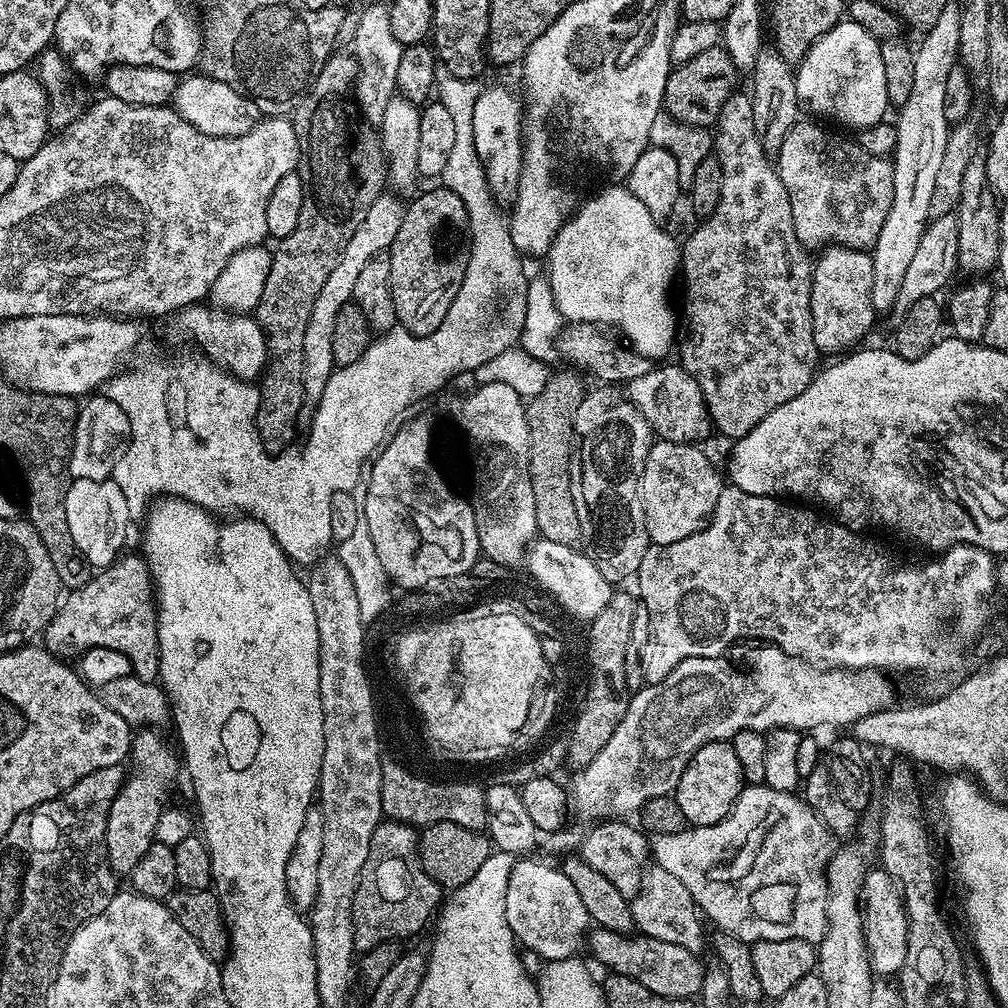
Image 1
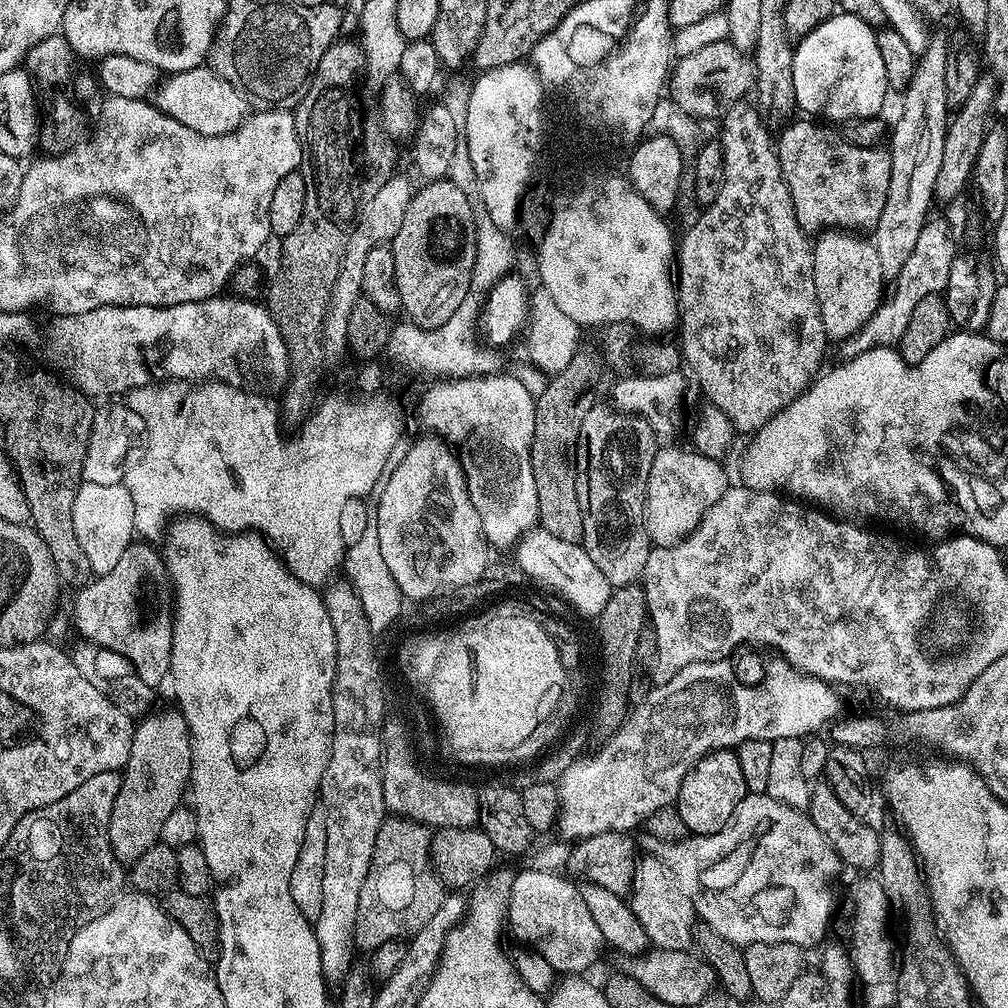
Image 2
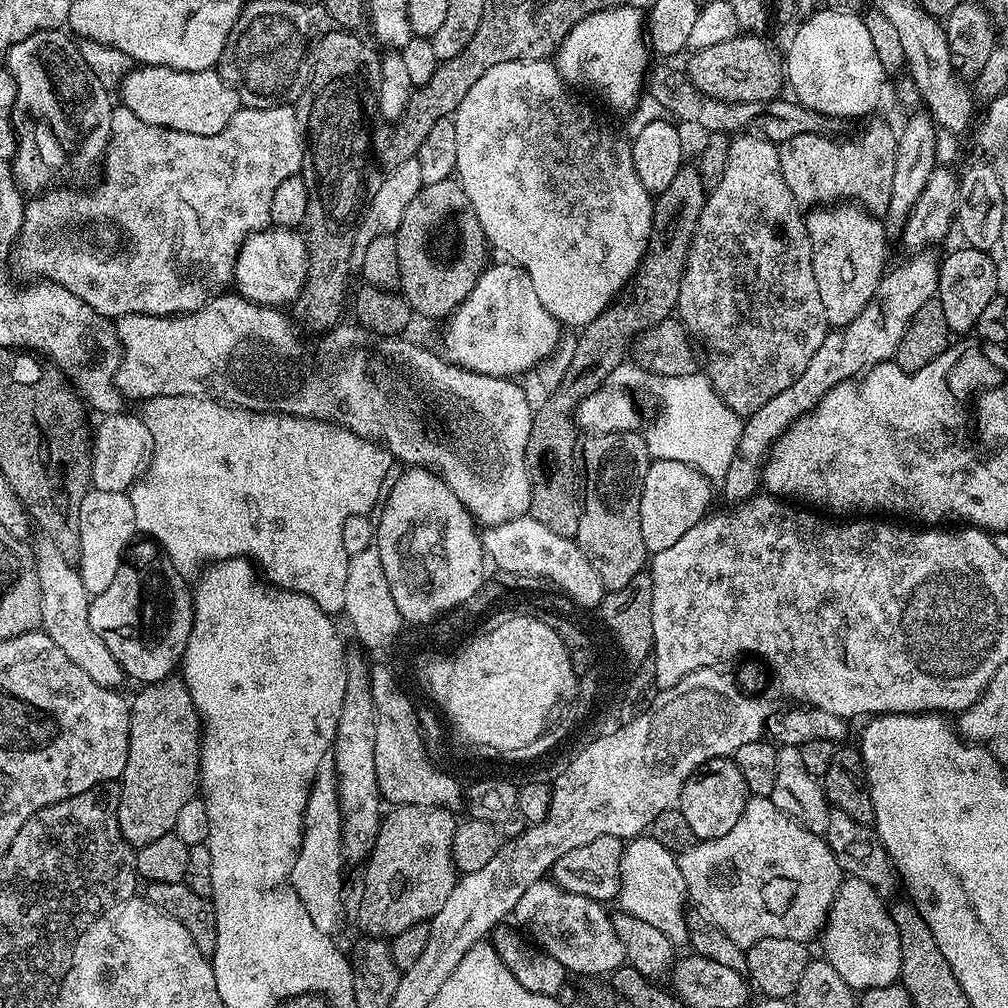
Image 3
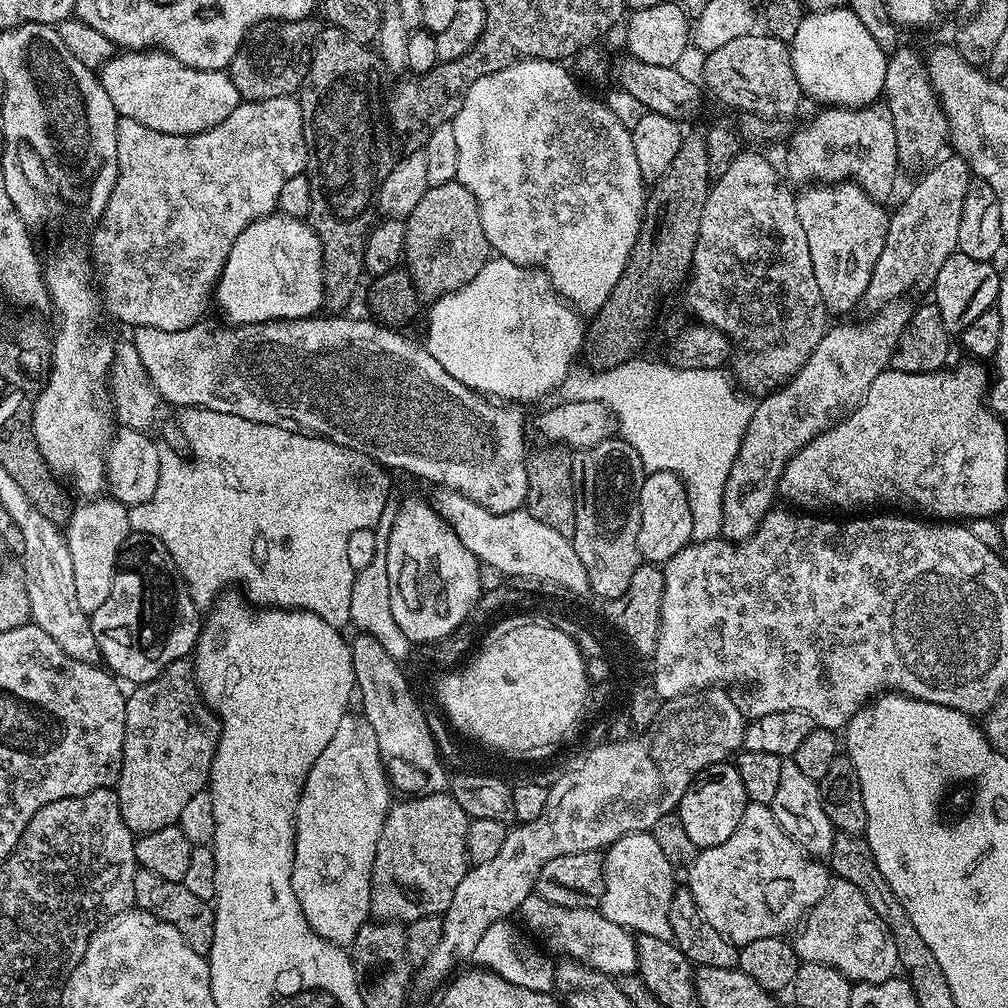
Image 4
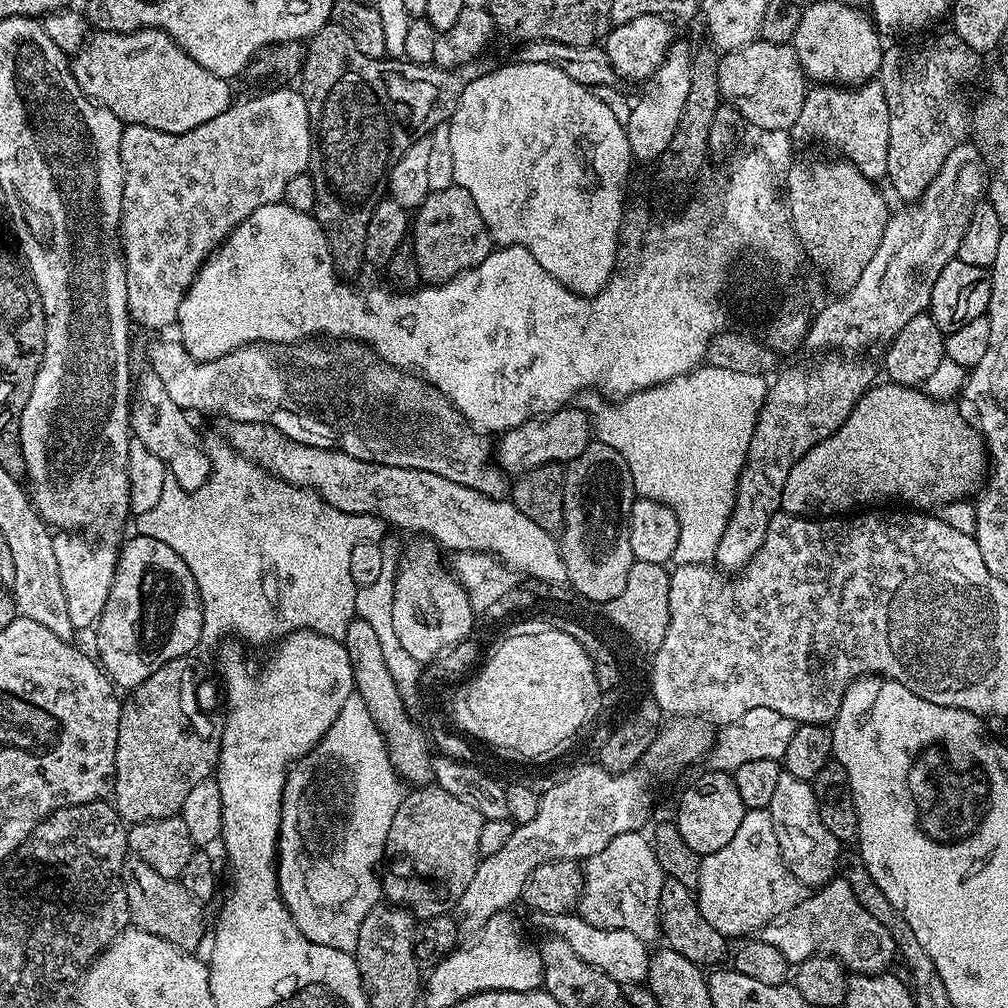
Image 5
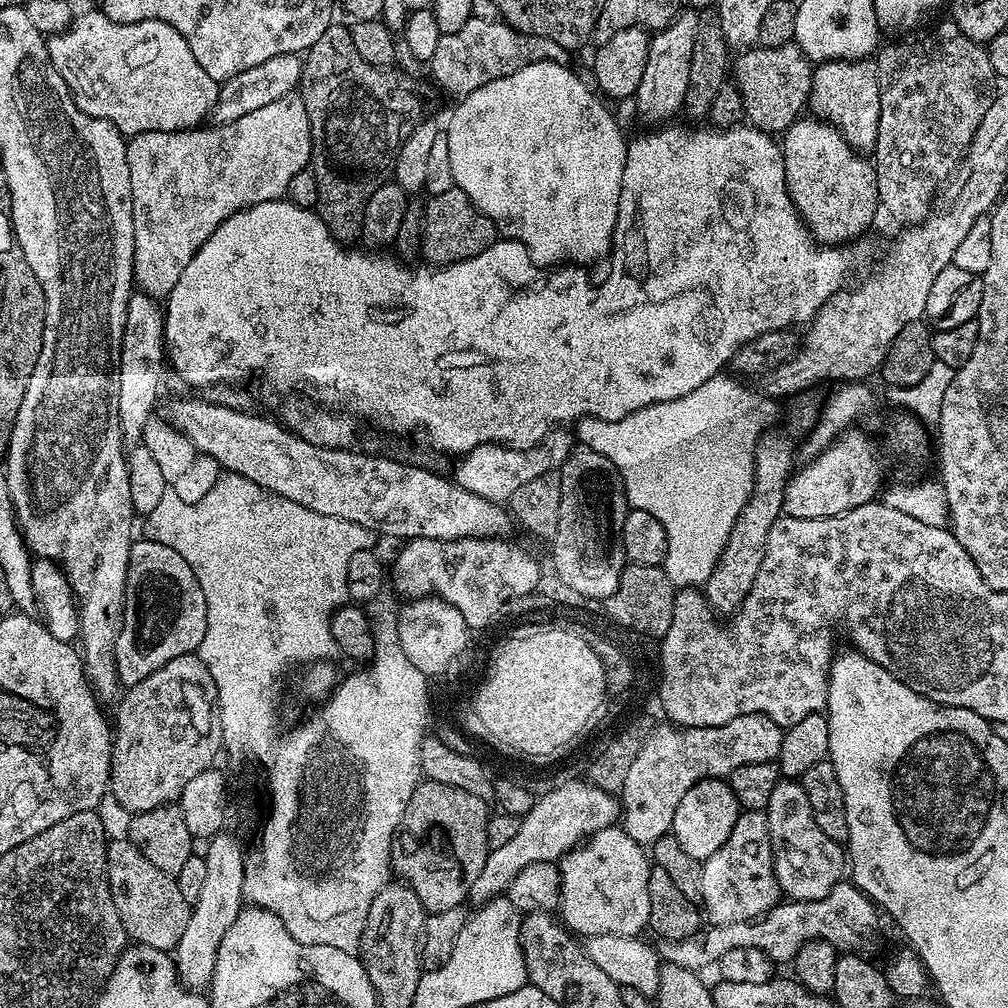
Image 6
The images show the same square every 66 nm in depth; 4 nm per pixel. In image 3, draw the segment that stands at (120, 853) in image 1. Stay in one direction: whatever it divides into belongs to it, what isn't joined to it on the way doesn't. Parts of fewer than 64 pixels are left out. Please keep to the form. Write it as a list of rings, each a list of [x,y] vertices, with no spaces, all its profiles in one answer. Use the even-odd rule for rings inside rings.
[[[179,675],[167,676],[156,684],[139,689],[141,692],[130,700],[130,738],[126,770],[120,785],[120,801],[114,810],[120,836],[133,849],[146,846],[157,838],[169,835],[178,822],[178,814],[186,802],[197,795],[200,786],[200,737],[202,725],[194,702]]]

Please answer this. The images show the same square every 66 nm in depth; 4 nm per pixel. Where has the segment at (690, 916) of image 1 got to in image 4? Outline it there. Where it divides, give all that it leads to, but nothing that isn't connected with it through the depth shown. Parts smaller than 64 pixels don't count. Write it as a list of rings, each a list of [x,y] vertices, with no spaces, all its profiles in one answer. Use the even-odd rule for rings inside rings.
[[[651,831],[635,832],[618,838],[603,853],[604,893],[598,910],[615,924],[641,936],[672,940],[670,930],[670,898],[676,893],[678,881],[674,865],[662,854],[662,846],[654,842]]]

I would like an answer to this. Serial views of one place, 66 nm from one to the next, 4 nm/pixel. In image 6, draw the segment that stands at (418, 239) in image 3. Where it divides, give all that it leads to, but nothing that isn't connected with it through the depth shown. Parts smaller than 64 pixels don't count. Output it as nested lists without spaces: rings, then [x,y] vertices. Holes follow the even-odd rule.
[[[454,186],[446,190],[446,194],[433,196],[424,204],[424,232],[420,243],[420,256],[428,259],[425,261],[429,265],[443,266],[469,260],[471,256],[482,254],[482,250],[495,244],[497,239],[494,222],[478,211],[460,188]]]

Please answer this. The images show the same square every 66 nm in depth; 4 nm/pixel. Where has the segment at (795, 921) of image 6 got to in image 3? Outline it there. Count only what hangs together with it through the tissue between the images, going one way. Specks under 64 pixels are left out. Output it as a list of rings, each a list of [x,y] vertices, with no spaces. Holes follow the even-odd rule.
[[[853,876],[841,879],[824,922],[823,959],[827,960],[857,993],[897,983],[902,966],[902,942],[889,905],[883,897],[865,889]]]

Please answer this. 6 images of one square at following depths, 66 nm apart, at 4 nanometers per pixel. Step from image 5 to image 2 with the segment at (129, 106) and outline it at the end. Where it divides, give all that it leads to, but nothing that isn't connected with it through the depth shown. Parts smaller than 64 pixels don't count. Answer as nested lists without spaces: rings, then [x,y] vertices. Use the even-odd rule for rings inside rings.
[[[208,66],[171,73],[159,81],[155,96],[155,107],[165,115],[182,122],[182,126],[190,126],[190,130],[198,130],[198,134],[207,136],[233,132],[250,112],[250,105],[244,95],[234,90],[234,86],[226,82],[226,78],[222,78]]]

